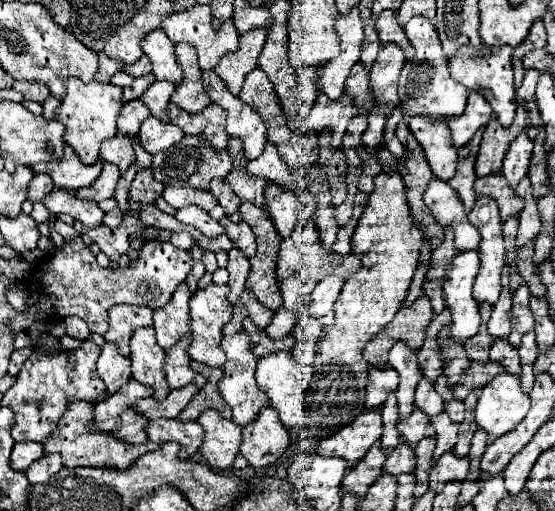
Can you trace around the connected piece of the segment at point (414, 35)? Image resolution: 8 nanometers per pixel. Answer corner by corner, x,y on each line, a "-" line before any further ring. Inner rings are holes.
414,16
404,26
404,32
412,42
412,46
416,48
414,60
410,60
402,68
400,82
398,82
398,96
400,96
400,106
404,116
408,118
414,114
426,114
430,118
438,118
438,116
450,118
462,114
466,108
468,90
462,84
456,84
456,80
452,80
448,72
448,58
444,58
442,54
442,44
438,40
438,30
434,28
434,24
424,16

